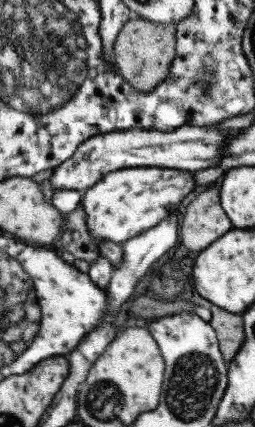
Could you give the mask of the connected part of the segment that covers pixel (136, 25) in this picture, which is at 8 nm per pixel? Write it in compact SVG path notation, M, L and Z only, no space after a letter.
M131 16L120 29L113 43L113 65L132 89L148 93L160 85L175 52L175 25L156 25L138 16Z

